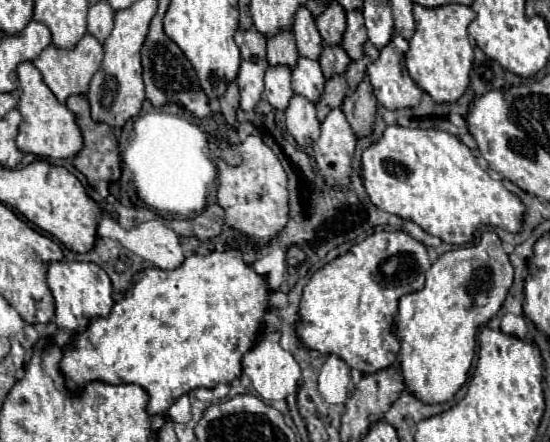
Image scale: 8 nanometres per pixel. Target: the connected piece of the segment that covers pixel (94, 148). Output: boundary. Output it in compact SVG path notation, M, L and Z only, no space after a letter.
M74 95L66 101L66 107L76 115L76 123L82 131L82 137L84 137L84 149L76 155L74 159L74 167L86 175L88 183L96 189L96 185L100 181L106 181L106 183L114 183L120 179L120 157L118 157L118 143L116 143L116 137L112 133L112 129L106 125L106 123L96 123L92 121L90 117L90 105L86 101L84 95Z

